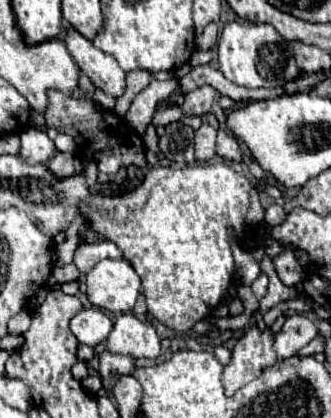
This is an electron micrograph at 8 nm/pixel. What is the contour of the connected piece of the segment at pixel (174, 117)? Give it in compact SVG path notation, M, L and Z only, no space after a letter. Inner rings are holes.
M170 105L166 109L160 109L154 113L154 125L168 125L168 123L174 123L174 121L180 121L184 115L182 115L182 109L178 105Z

